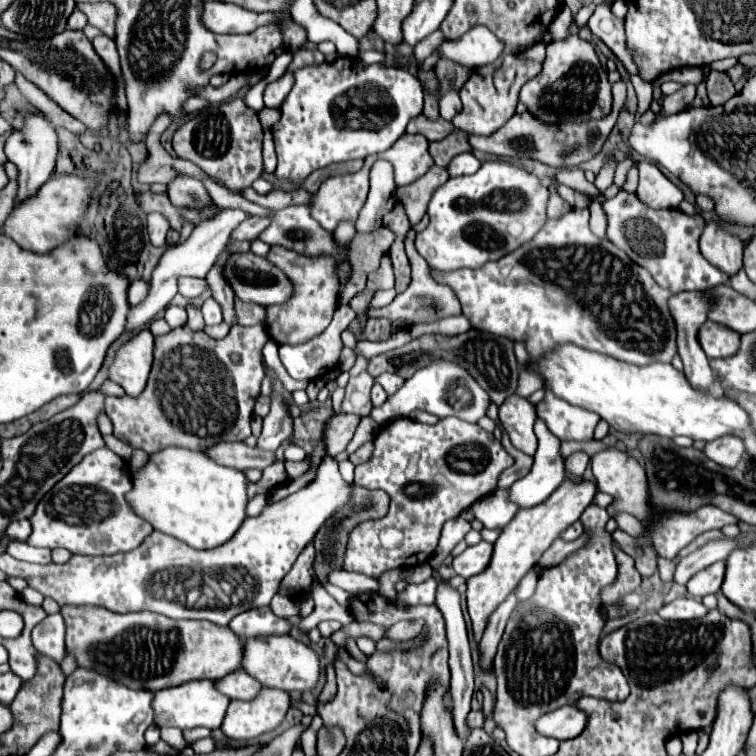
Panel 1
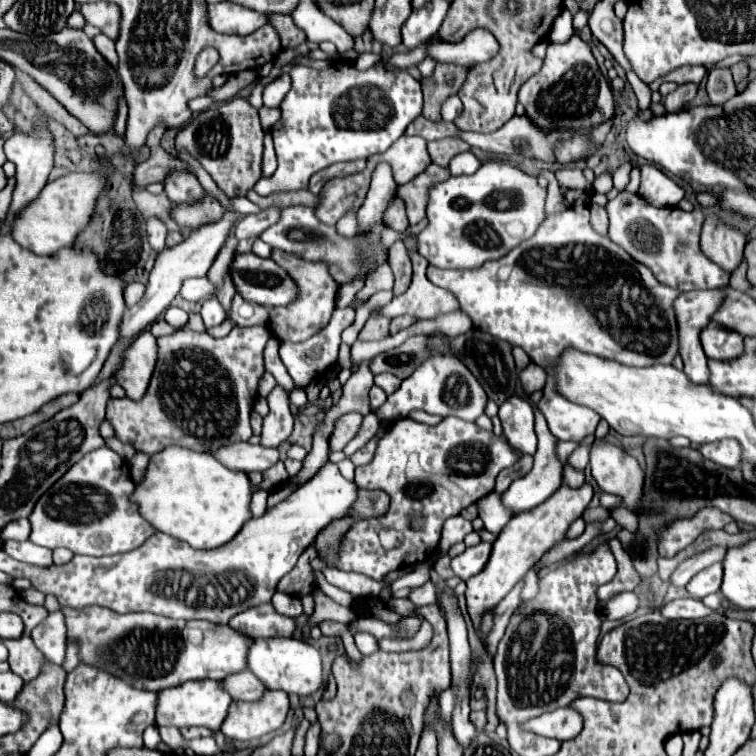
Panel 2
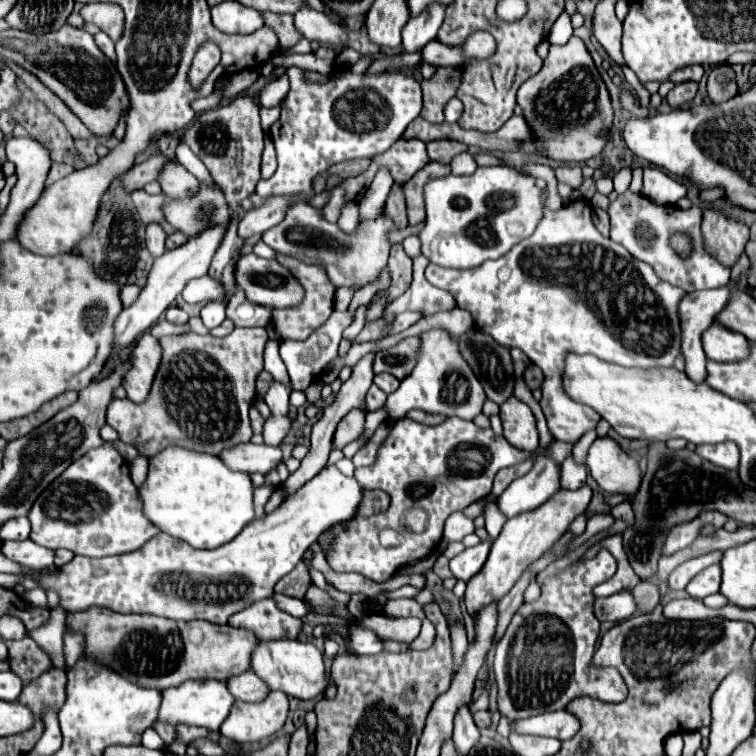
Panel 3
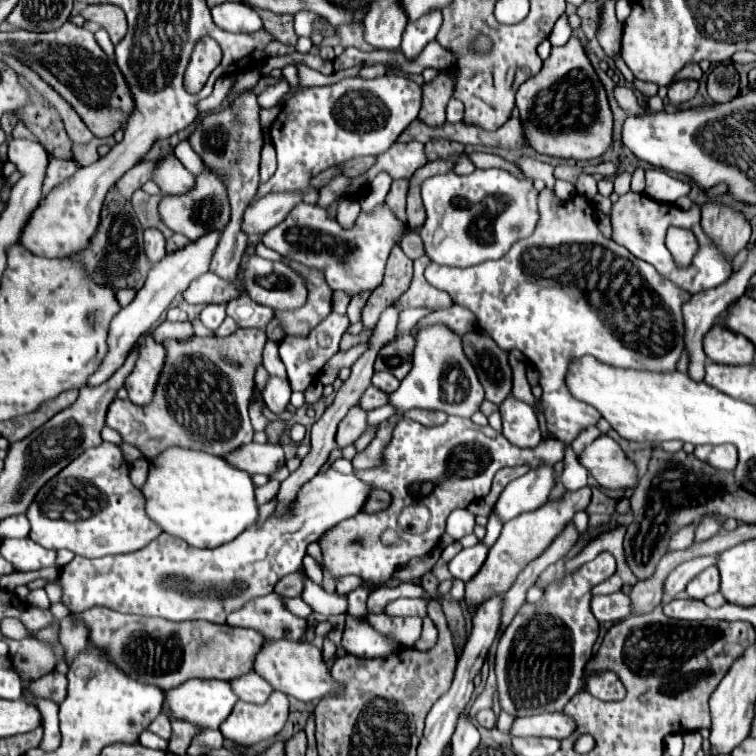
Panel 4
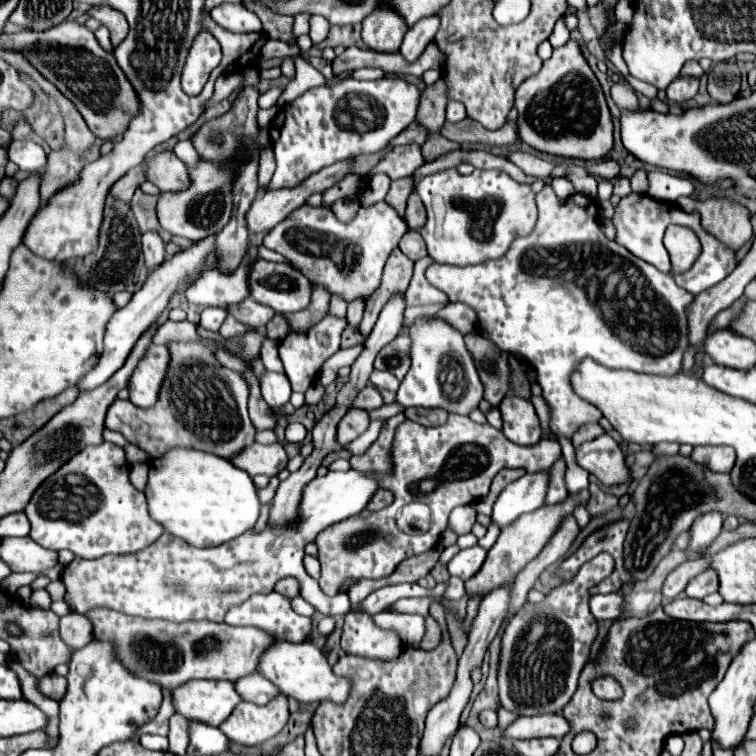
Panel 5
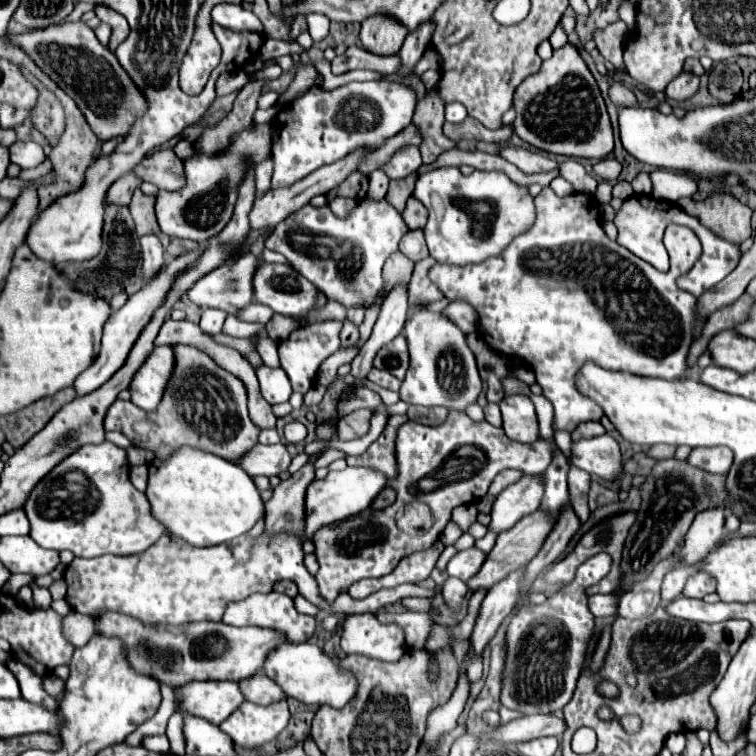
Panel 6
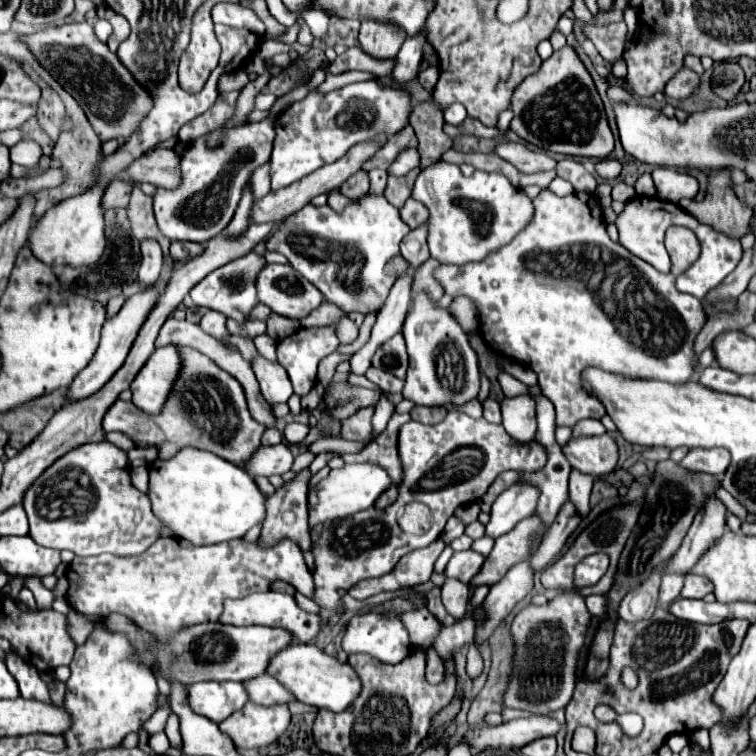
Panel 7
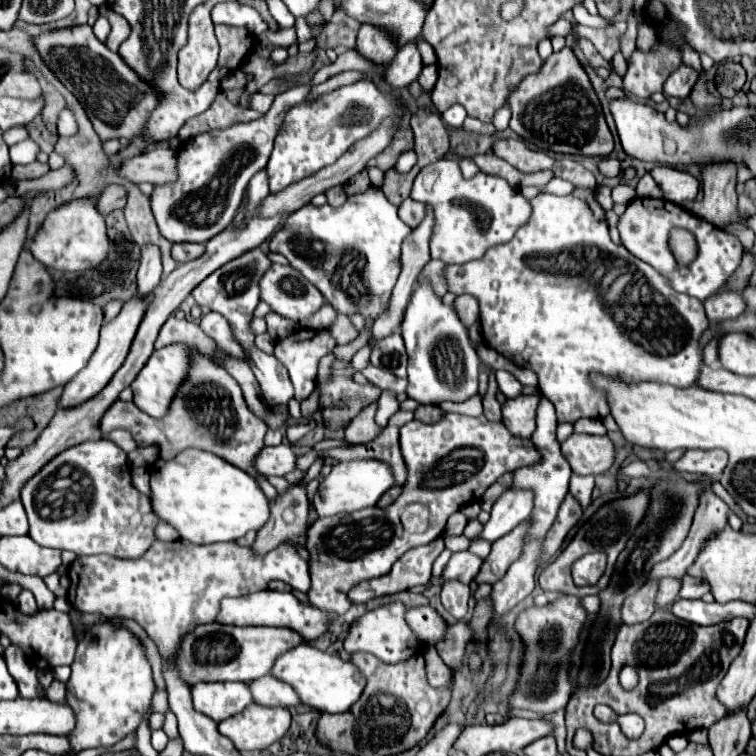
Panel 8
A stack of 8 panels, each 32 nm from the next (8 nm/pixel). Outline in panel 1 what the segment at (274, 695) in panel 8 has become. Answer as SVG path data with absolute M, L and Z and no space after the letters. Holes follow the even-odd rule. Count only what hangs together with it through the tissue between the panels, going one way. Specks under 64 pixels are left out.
M244 670L230 672L228 676L224 676L224 680L216 680L214 684L232 700L252 700L262 688L262 684L258 680L252 680L252 676Z

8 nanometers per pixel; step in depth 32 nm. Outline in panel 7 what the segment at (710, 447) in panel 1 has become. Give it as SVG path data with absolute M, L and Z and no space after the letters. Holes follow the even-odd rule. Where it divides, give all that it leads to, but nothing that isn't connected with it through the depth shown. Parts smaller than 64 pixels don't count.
M694 448L688 456L680 462L688 470L708 472L714 476L722 476L730 464L730 456L726 448Z

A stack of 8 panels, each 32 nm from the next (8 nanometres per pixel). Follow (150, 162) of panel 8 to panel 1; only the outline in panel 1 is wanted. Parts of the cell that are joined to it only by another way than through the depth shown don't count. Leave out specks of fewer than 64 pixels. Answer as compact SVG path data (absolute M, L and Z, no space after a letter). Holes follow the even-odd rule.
M178 176L174 182L170 182L168 196L170 196L170 202L178 210L180 208L204 208L204 204L214 204L204 184L188 176Z

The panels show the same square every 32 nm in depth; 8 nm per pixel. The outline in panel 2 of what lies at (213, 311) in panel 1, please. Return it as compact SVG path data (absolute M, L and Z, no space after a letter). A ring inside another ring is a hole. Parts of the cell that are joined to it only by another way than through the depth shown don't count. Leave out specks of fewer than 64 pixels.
M208 298L204 304L202 304L202 310L200 310L202 318L204 318L204 324L210 328L210 326L218 326L220 322L224 322L224 310L220 306L220 302L216 298Z

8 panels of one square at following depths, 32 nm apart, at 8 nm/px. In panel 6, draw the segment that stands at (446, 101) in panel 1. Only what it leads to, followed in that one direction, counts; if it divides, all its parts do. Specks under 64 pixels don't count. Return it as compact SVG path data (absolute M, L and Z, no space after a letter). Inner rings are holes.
M450 103L445 107L445 120L448 120L448 122L460 122L467 115L467 110L461 103Z

